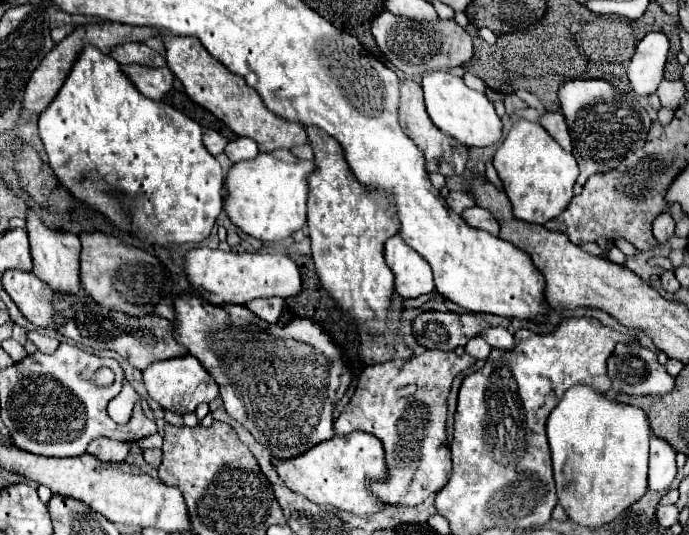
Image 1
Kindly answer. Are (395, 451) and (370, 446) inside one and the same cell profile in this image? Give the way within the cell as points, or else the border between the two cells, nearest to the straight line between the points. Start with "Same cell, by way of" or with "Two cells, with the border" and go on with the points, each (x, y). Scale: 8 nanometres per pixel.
Two cells, with the border (345, 435), (354, 431), (365, 431), (370, 433), (370, 435), (374, 435), (374, 437), (377, 437), (382, 442), (387, 469), (386, 478)

